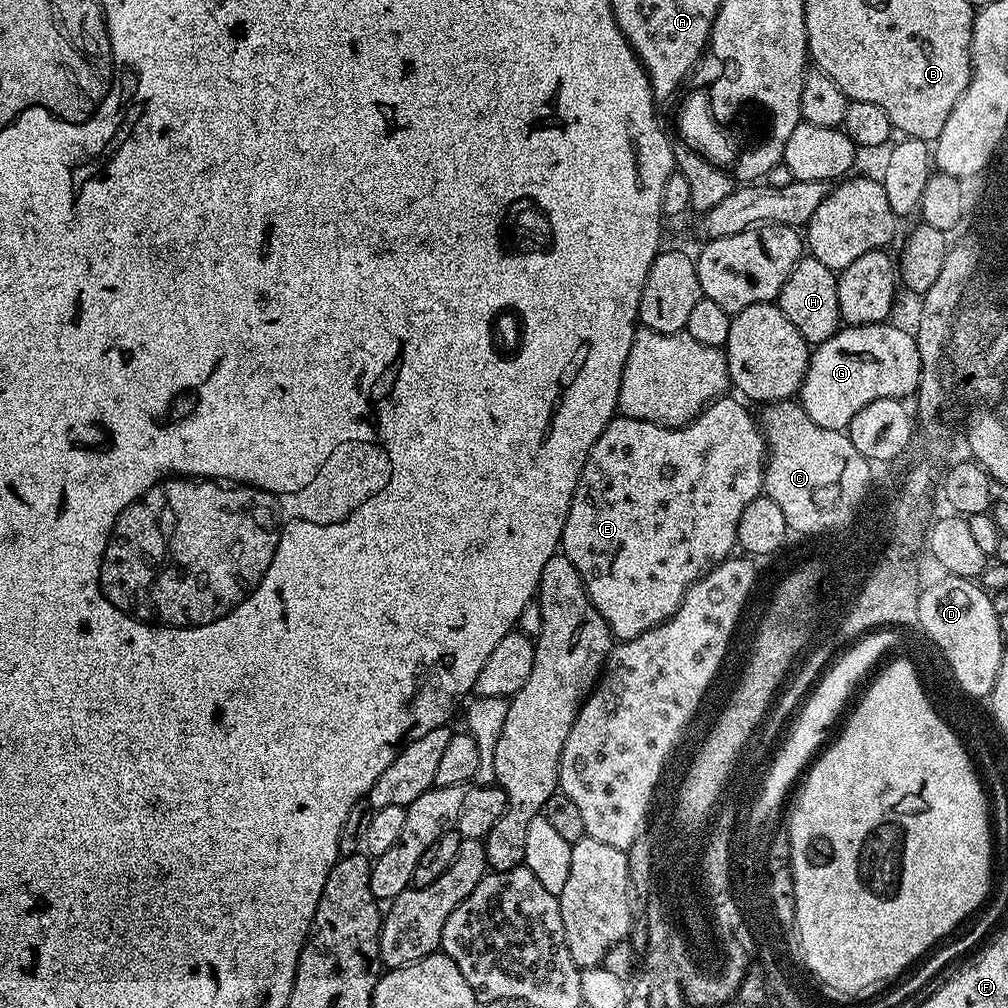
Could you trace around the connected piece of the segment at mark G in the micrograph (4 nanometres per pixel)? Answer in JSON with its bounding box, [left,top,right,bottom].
[798,323,920,432]

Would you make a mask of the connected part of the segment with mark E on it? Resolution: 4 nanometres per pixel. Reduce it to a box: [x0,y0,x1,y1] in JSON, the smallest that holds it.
[560,394,766,641]

